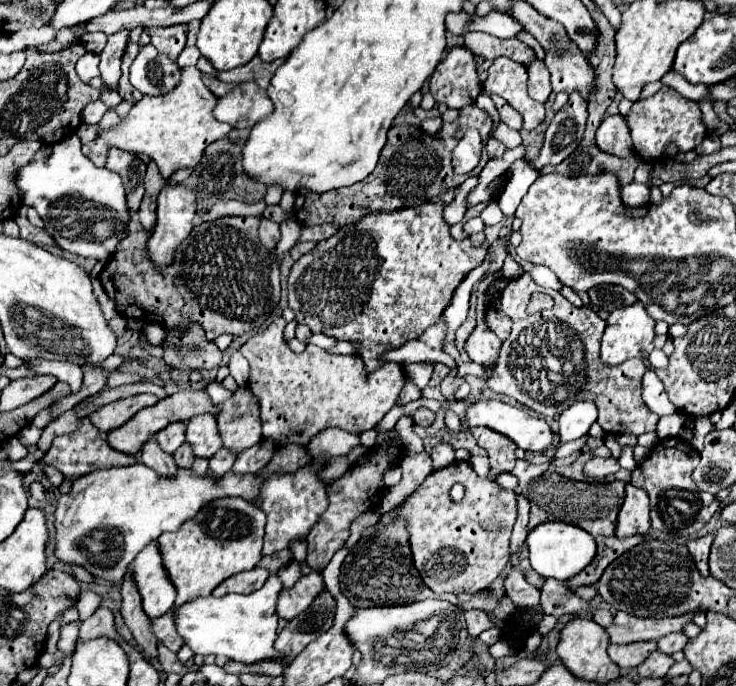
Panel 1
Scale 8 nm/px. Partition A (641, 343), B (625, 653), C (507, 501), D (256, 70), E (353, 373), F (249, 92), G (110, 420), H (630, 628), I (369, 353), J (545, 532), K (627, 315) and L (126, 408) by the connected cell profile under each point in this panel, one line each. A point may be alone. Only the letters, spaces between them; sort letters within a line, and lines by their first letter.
A K
B
C
D
E
F
G L
H
I
J

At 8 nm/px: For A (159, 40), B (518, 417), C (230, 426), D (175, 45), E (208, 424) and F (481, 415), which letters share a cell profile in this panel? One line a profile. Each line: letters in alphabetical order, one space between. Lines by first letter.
A D
B F
C
E

